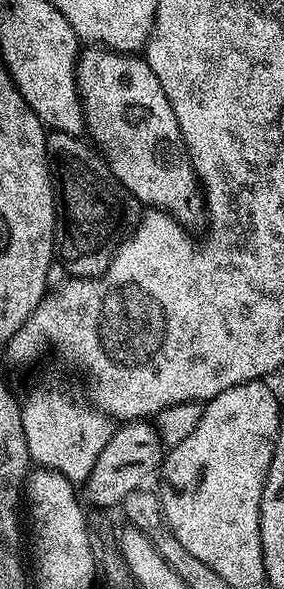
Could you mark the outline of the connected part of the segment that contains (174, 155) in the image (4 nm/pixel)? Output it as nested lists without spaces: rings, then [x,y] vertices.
[[[86,47],[78,54],[74,78],[78,84],[78,97],[82,100],[82,114],[86,120],[85,132],[90,133],[89,140],[96,146],[112,175],[116,175],[116,179],[124,183],[135,202],[143,201],[146,207],[161,209],[185,225],[187,230],[201,230],[208,221],[206,202],[198,184],[198,176],[195,175],[190,162],[182,132],[176,123],[172,103],[168,103],[168,95],[164,95],[160,79],[152,75],[152,67],[148,67],[148,63],[141,56],[130,51],[107,51],[102,47]]]

